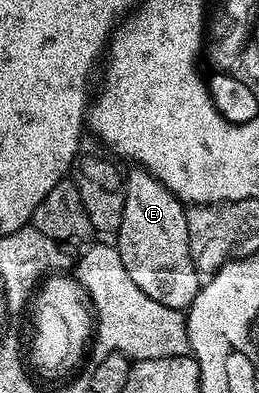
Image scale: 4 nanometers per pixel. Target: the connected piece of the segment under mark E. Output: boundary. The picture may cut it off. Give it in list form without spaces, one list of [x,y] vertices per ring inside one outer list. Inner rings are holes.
[[[131,170],[124,178],[124,216],[116,235],[118,255],[144,296],[152,296],[156,304],[164,304],[169,310],[185,311],[200,289],[200,275],[188,244],[187,207],[147,170]]]

